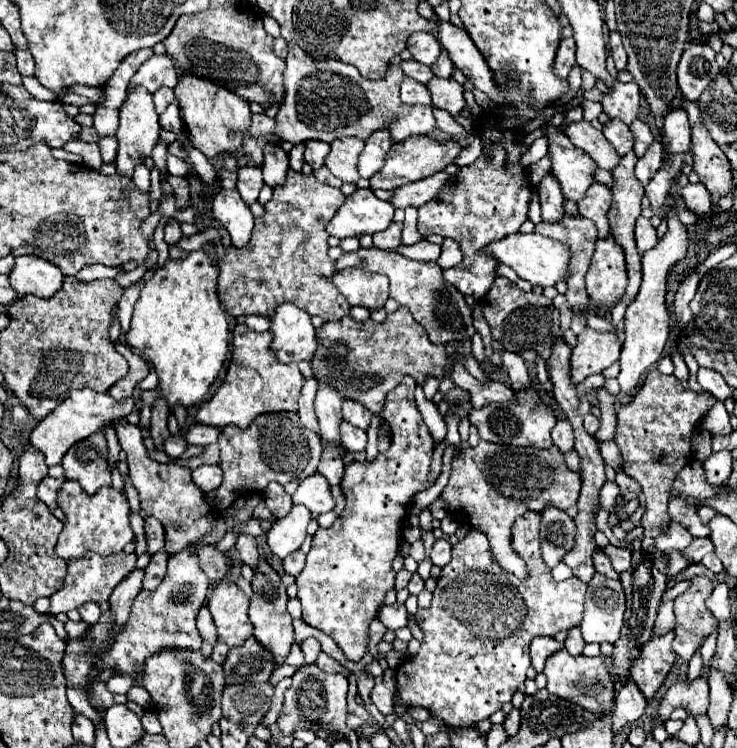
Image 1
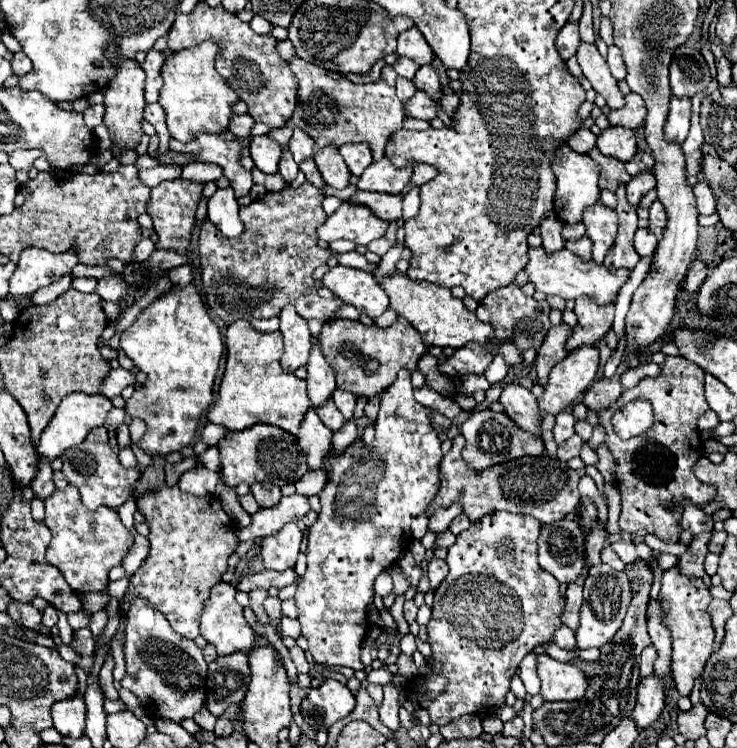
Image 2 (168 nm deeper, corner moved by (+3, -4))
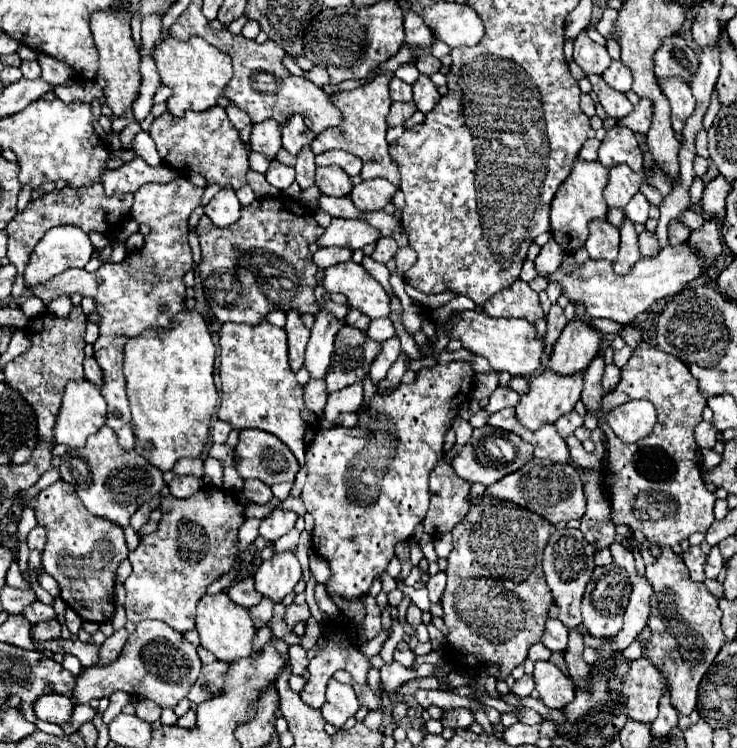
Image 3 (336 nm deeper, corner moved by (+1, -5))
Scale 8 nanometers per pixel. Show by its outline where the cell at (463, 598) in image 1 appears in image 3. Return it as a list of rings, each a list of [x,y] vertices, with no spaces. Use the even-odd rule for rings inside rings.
[[[486,494],[470,500],[466,518],[452,530],[454,548],[448,556],[448,584],[442,594],[444,622],[450,628],[446,640],[454,656],[474,658],[482,664],[496,662],[500,668],[498,680],[510,676],[512,670],[526,660],[530,646],[536,644],[544,632],[548,608],[552,606],[552,594],[542,572],[542,552],[550,532],[554,532],[554,526],[542,516]]]

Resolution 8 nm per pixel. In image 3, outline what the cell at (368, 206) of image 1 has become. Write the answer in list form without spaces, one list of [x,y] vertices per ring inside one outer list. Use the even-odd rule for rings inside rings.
[[[334,218],[332,224],[324,230],[324,234],[318,238],[318,246],[320,248],[342,246],[350,250],[360,250],[366,244],[376,242],[378,238],[380,238],[380,232],[362,220]]]

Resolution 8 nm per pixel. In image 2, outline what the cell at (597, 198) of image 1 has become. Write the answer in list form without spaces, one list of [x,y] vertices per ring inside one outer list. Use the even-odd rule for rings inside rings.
[[[596,203],[588,207],[582,215],[582,221],[586,225],[586,233],[592,239],[592,259],[596,263],[604,261],[604,255],[612,247],[616,239],[616,227],[618,227],[618,215],[614,209],[604,207],[602,203]]]

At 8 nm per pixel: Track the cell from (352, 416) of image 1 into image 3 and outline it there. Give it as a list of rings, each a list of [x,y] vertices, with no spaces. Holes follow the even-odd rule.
[[[352,384],[350,388],[342,388],[328,396],[324,416],[320,418],[322,428],[334,428],[336,418],[342,412],[356,412],[362,404],[362,384]]]

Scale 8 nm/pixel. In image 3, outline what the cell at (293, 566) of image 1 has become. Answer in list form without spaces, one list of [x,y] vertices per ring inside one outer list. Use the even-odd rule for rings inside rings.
[[[252,576],[242,578],[240,582],[232,584],[228,588],[228,596],[230,596],[232,602],[236,602],[238,606],[244,606],[244,608],[252,608],[262,600],[262,596],[254,588],[254,578]]]

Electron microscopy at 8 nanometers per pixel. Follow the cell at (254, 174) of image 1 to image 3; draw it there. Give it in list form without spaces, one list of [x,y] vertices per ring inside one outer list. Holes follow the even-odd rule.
[[[214,106],[206,112],[186,112],[186,116],[178,120],[174,120],[170,112],[164,112],[152,122],[148,134],[156,142],[162,164],[172,166],[174,170],[202,174],[208,184],[220,184],[222,188],[232,186],[238,190],[246,184],[246,172],[250,168],[248,152],[238,136],[238,130],[230,124],[230,120],[226,120],[224,108]]]

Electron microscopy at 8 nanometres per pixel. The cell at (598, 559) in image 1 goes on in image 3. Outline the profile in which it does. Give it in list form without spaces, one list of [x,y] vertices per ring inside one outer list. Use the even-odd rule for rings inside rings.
[[[582,470],[580,480],[584,484],[584,494],[588,500],[588,510],[582,516],[580,530],[596,550],[608,548],[616,538],[616,526],[610,520],[610,500],[602,486],[600,472]]]

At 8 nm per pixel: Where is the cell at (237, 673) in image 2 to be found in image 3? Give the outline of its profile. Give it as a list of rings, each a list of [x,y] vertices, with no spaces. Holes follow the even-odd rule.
[[[214,662],[214,664],[202,666],[198,680],[194,682],[194,686],[188,692],[188,700],[194,704],[200,704],[204,700],[210,700],[212,696],[218,696],[222,692],[226,670],[228,670],[228,664],[224,664],[224,662]]]

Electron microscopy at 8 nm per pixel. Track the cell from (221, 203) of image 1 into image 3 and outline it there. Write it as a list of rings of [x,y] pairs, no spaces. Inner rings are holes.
[[[222,188],[212,200],[210,204],[204,208],[204,214],[220,228],[230,226],[234,222],[238,222],[240,218],[240,202],[234,194],[232,188]]]

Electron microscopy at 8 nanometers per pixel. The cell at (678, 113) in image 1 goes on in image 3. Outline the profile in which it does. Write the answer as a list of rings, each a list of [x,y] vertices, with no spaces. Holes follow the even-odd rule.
[[[672,78],[672,80],[658,80],[660,90],[666,94],[666,98],[670,100],[672,106],[672,128],[676,132],[682,132],[682,126],[686,122],[686,118],[694,112],[694,96],[690,92],[690,86],[684,80]]]

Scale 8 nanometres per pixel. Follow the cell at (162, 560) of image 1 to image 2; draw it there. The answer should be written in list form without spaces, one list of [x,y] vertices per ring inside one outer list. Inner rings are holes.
[[[132,599],[132,607],[128,609],[124,655],[126,675],[122,685],[132,691],[154,717],[180,723],[182,719],[194,719],[194,715],[204,709],[204,679],[208,665],[202,657],[202,649],[194,641],[172,631],[168,619],[146,599]]]

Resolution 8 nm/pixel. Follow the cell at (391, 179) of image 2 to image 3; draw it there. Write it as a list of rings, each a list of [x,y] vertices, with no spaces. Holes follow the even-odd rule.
[[[374,178],[374,180],[364,180],[362,184],[356,184],[350,200],[354,200],[354,206],[362,208],[362,212],[372,212],[372,210],[382,210],[394,196],[398,188],[390,184],[384,178]]]

